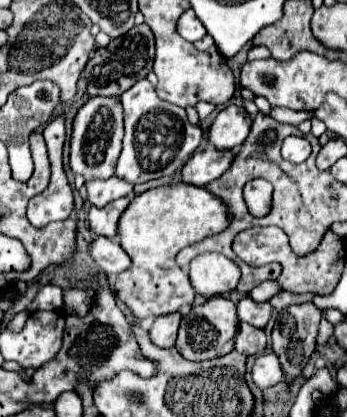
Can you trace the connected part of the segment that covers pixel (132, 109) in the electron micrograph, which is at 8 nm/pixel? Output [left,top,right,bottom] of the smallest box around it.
[115,80,203,184]

